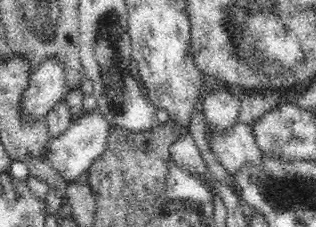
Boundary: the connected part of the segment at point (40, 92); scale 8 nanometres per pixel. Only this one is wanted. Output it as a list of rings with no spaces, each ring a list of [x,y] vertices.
[[[51,57],[42,62],[31,74],[29,80],[29,88],[25,90],[23,96],[24,114],[28,114],[28,118],[41,118],[46,116],[59,101],[63,101],[69,88],[67,79],[65,79],[65,67],[63,62],[57,57]]]

